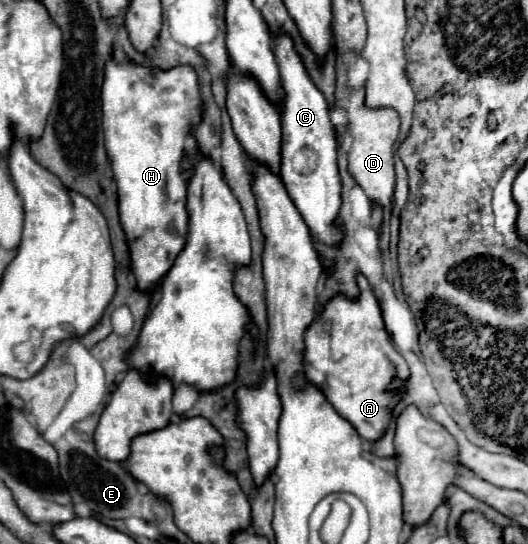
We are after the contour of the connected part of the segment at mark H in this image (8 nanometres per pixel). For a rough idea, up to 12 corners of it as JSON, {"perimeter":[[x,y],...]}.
{"perimeter":[[114,58],[106,154],[132,270],[154,290],[186,244],[192,66]]}

